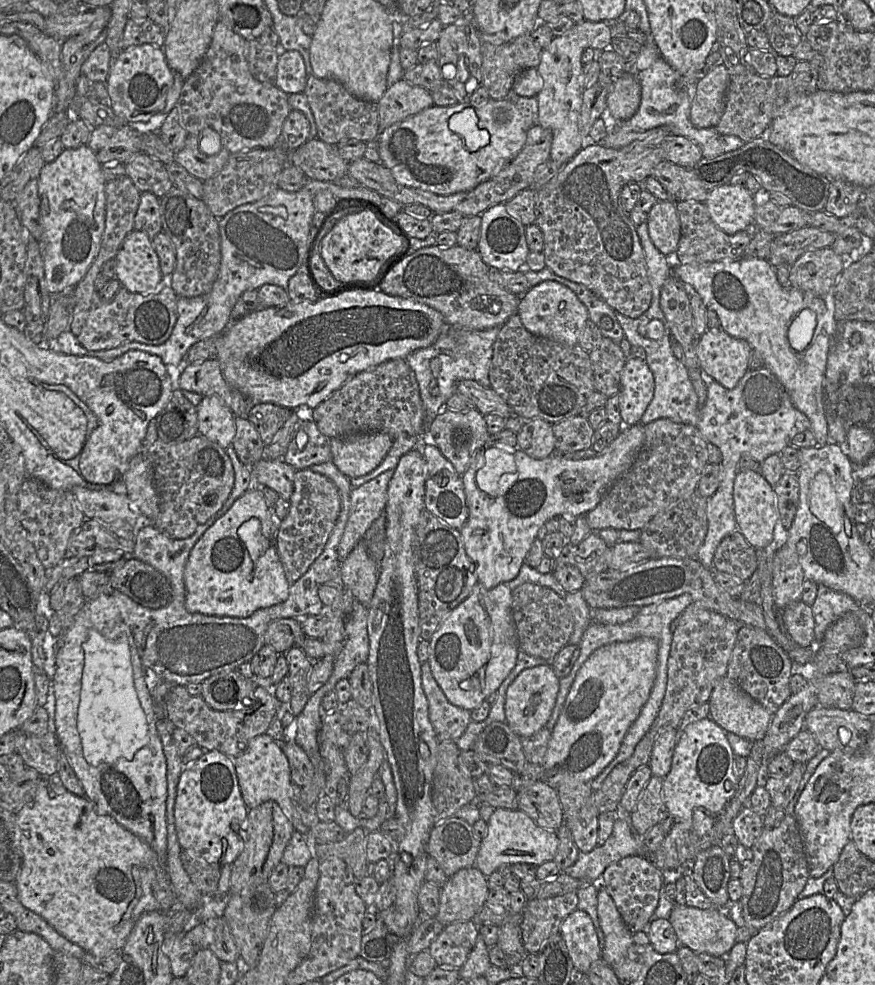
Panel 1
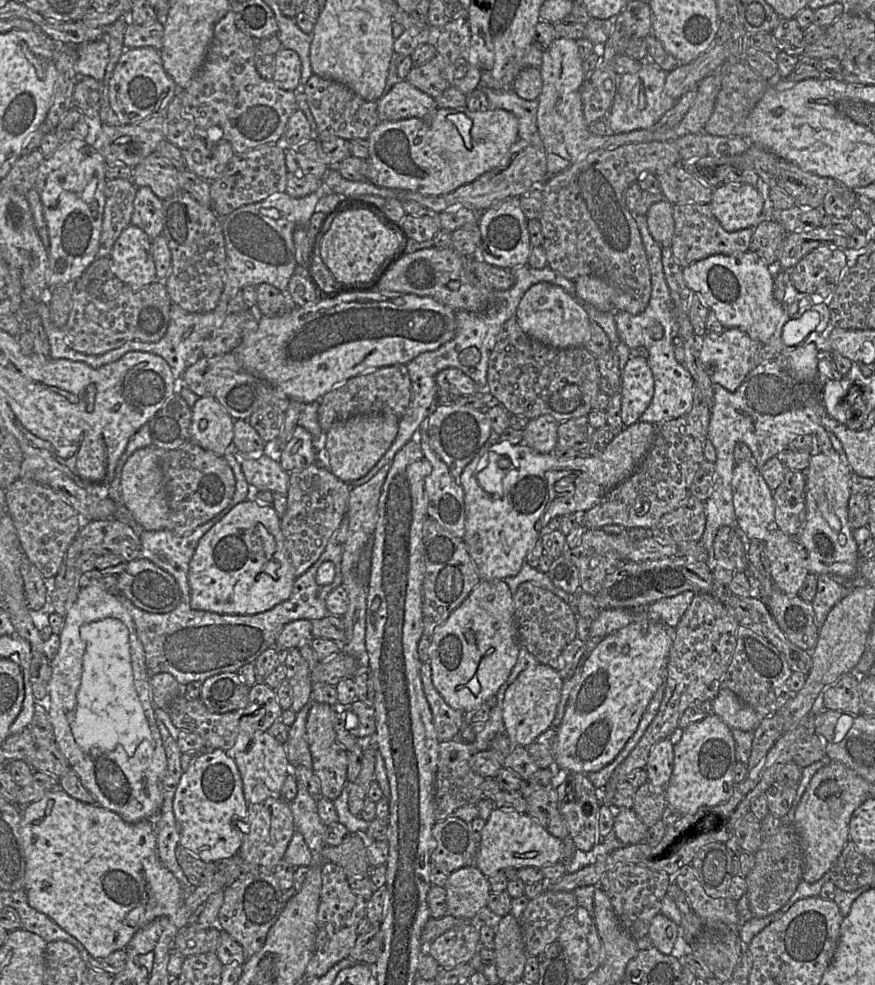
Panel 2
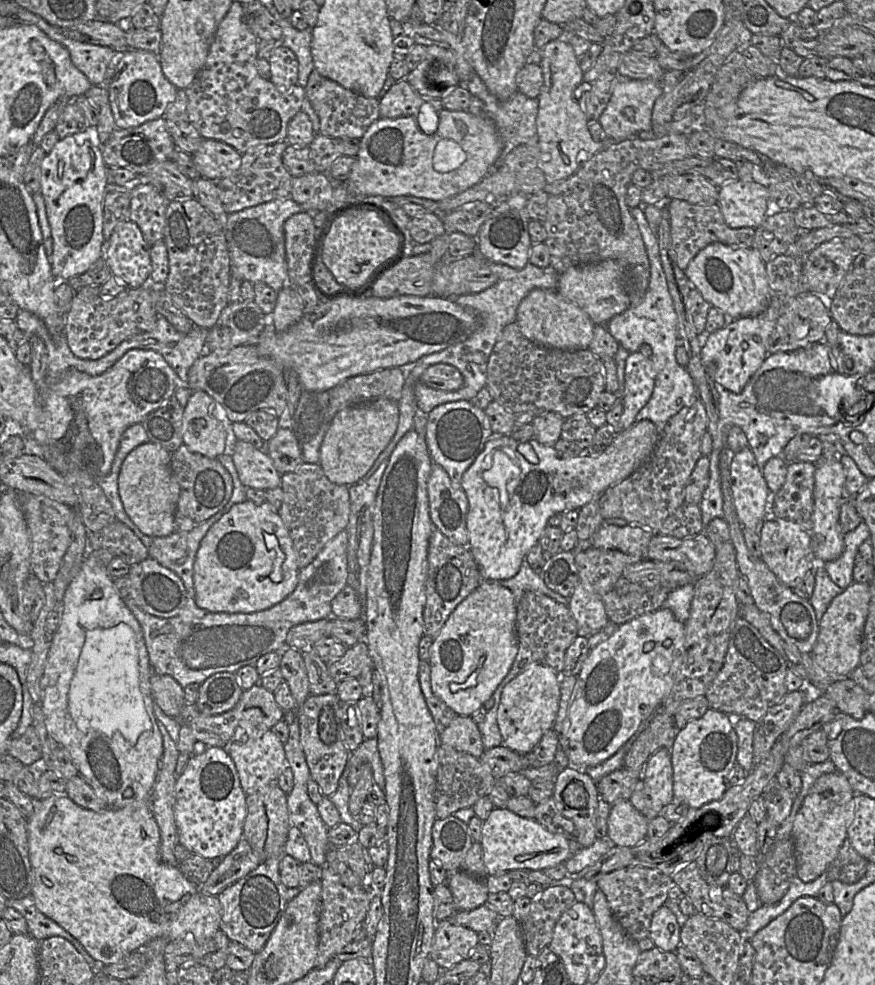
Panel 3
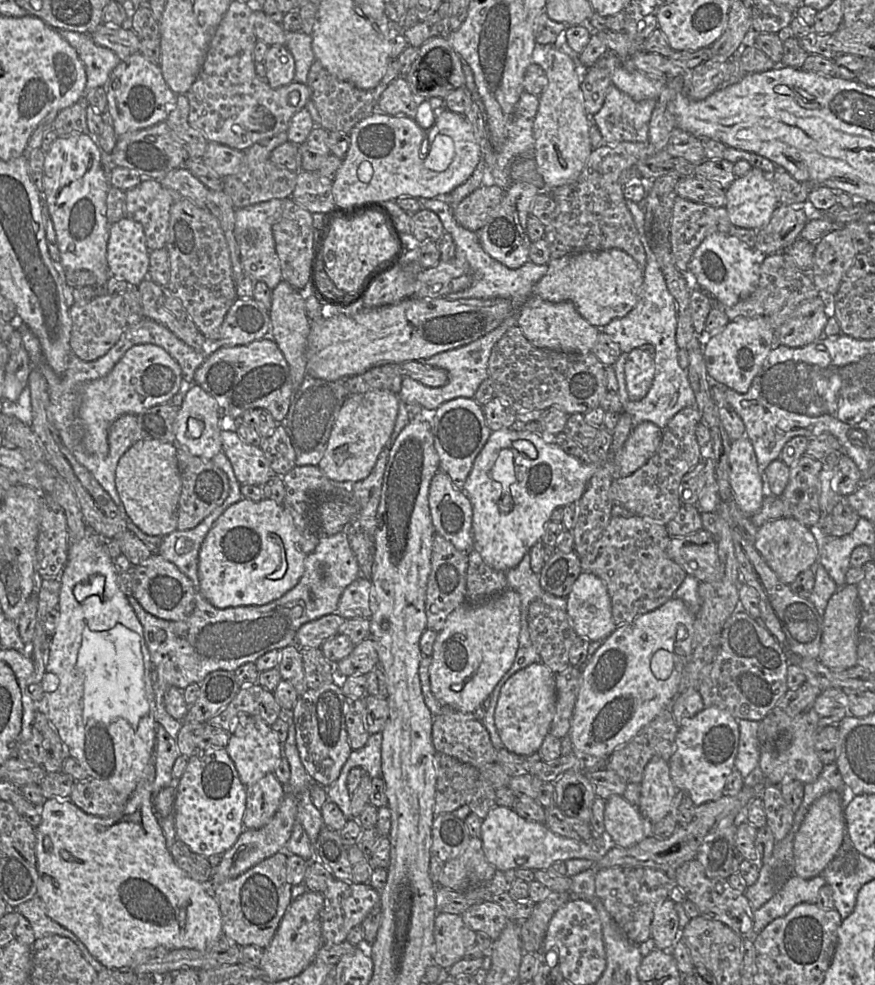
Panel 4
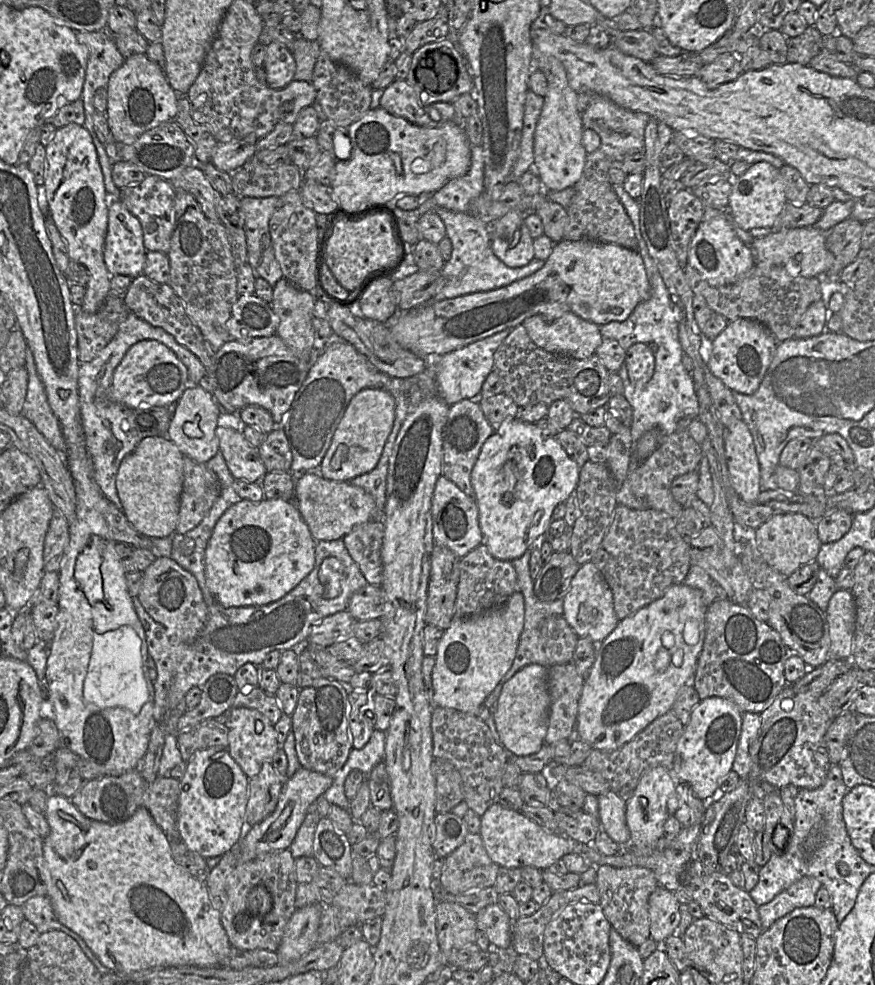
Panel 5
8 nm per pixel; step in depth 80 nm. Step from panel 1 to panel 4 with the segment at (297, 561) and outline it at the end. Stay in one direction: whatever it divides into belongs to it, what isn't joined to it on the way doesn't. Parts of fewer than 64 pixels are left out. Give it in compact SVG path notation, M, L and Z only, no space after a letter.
M313 465L295 466L282 479L285 487L282 505L302 535L298 542L301 551L309 555L323 536L313 519L313 496L315 493L333 493L340 484L330 480L318 466Z

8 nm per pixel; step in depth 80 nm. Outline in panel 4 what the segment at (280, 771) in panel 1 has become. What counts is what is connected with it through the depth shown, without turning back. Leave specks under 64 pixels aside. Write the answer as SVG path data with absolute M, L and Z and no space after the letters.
M240 712L231 721L229 743L226 750L235 764L239 778L245 786L251 786L265 775L274 773L283 757L283 745L260 715Z

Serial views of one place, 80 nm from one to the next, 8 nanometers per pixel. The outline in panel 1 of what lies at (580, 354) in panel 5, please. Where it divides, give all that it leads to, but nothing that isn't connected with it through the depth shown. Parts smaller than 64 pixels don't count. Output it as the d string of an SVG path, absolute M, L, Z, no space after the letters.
M543 281L531 287L520 297L517 315L524 327L534 335L547 338L565 346L575 346L588 320L586 306L567 286L551 281Z

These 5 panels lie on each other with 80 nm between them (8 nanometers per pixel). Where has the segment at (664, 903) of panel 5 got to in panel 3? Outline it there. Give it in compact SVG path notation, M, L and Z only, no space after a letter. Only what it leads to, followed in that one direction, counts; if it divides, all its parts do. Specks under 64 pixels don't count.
M663 905L652 917L649 937L660 950L675 952L680 944L680 930L674 913Z

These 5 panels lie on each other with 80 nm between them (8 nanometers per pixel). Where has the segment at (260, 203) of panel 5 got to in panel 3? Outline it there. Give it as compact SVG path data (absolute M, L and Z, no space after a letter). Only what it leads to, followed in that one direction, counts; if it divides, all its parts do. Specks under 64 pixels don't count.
M291 197L274 199L254 207L246 208L228 215L225 235L230 255L231 277L252 283L263 282L278 292L288 284L287 263L285 254L284 223L293 214L304 211L301 205Z

